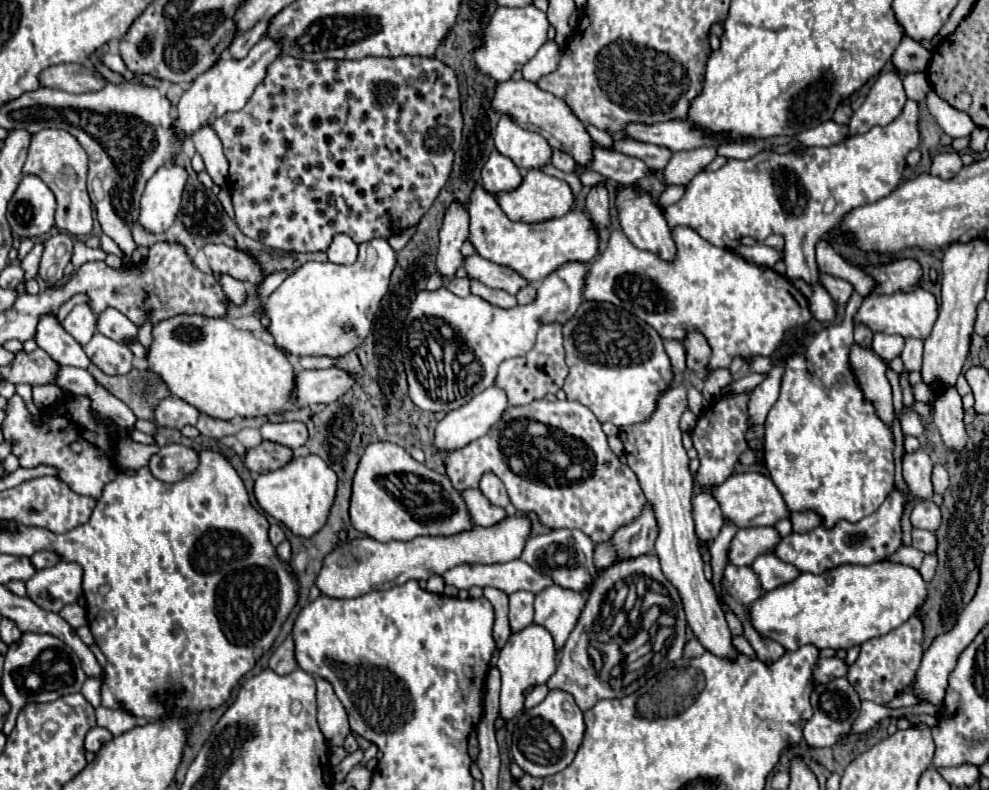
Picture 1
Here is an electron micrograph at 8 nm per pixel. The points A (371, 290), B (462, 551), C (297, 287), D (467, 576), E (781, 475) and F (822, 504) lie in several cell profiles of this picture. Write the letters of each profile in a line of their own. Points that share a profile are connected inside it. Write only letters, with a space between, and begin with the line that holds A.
A C
B
D
E F

